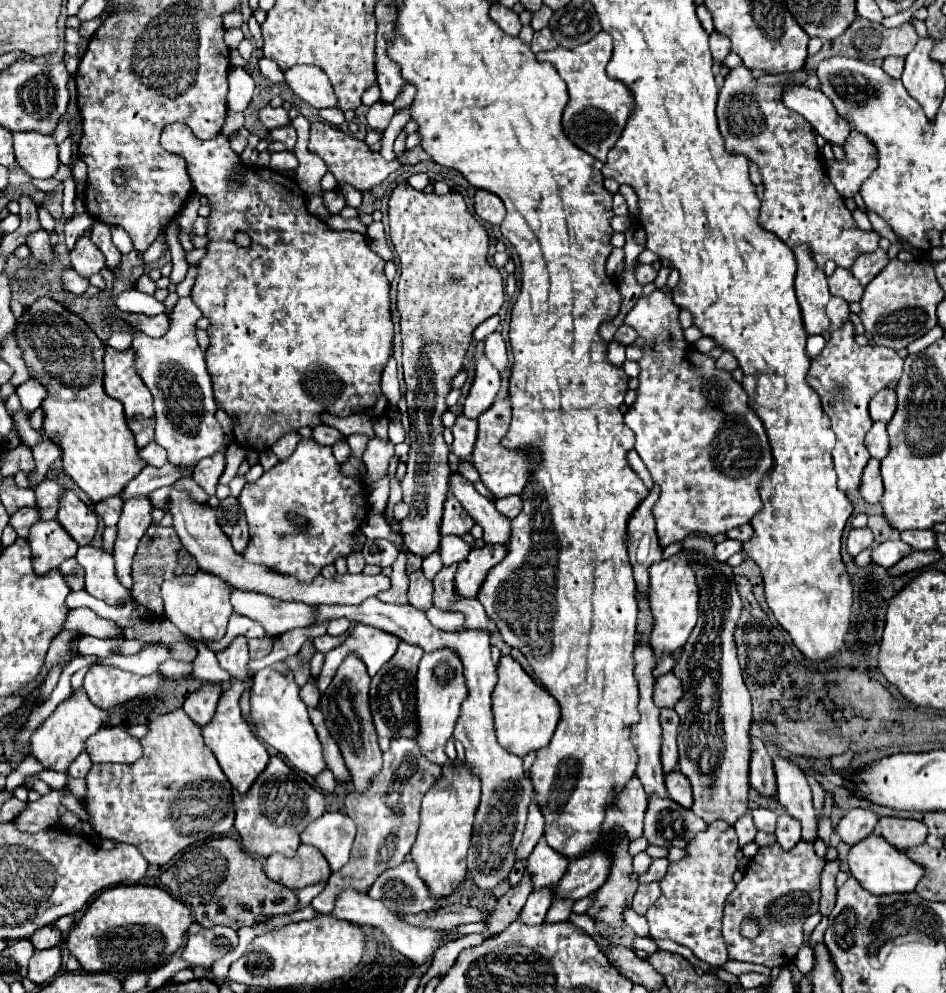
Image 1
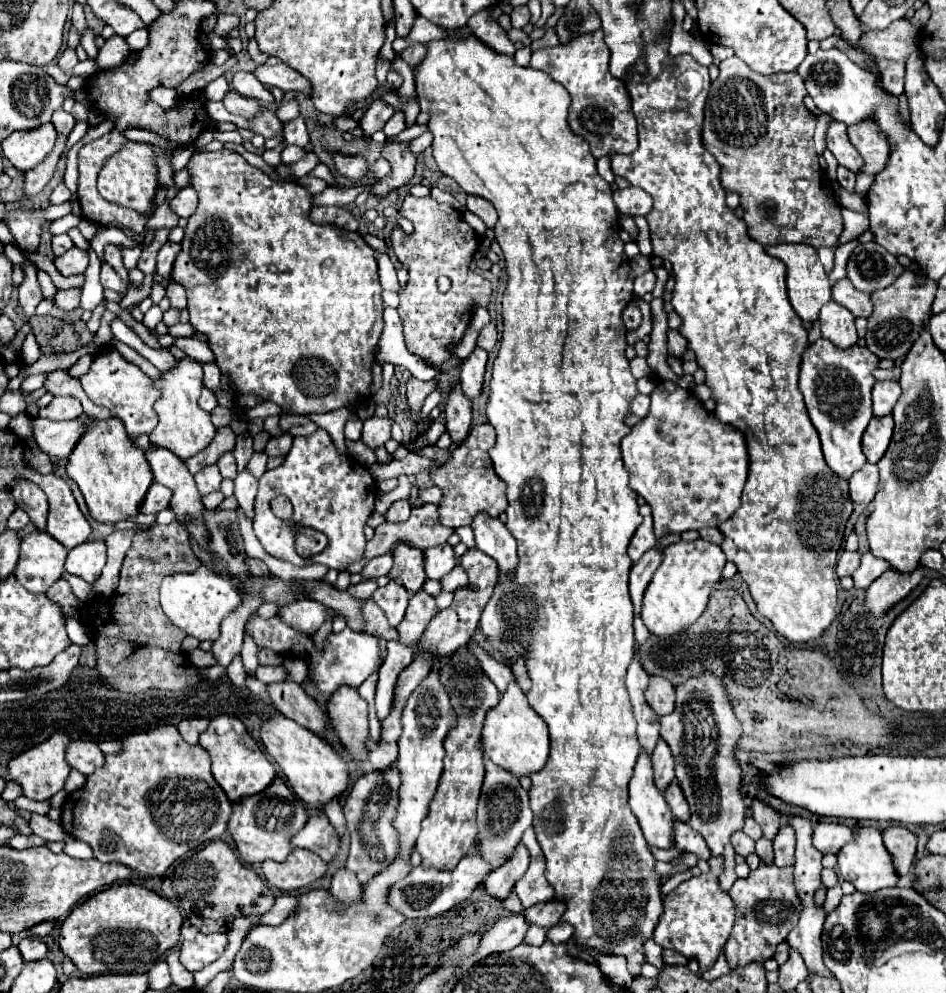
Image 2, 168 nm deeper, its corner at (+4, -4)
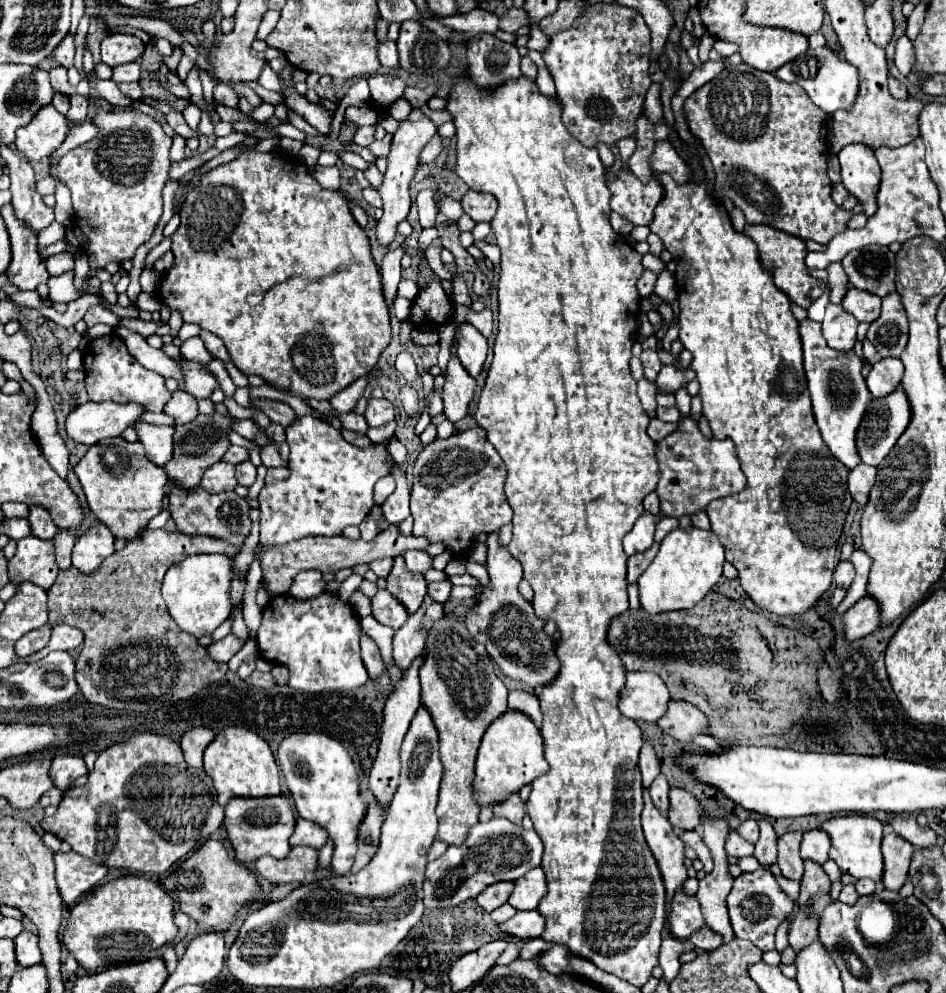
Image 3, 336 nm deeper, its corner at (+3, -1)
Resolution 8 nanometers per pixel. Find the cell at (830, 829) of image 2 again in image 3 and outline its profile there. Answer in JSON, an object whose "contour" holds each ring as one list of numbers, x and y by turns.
{"contour":[[812,829,804,833,804,841,800,847,802,859,812,859,822,865,828,859,828,849,830,849,828,833,822,833,822,829]]}

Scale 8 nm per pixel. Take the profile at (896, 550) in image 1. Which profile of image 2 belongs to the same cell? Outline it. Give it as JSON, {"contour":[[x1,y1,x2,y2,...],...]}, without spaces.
{"contour":[[871,552,863,554,861,556,861,566,855,570,853,574,853,582,855,582,855,588,861,588,865,590,875,578,879,578,883,572,887,570,887,564,883,564,883,560,871,556]]}

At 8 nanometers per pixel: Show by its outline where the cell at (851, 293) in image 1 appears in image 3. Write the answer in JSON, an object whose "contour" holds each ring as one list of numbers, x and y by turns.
{"contour":[[850,287,842,299,844,311,866,323,872,323,880,315,880,303,880,297,870,295,868,291,860,291,856,287]]}

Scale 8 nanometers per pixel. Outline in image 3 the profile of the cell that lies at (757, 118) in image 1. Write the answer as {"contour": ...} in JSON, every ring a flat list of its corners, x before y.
{"contour":[[740,63,740,65,734,65,734,67,728,67,724,69,718,77,714,77,712,81,708,81,706,85,702,85,700,89,696,89,684,103,684,109,686,109,686,115,688,115,688,127,690,131,696,135,696,139,700,139,700,143,704,145,710,161,712,161,712,167,714,167,714,173,716,173,716,193,718,197,728,197,732,199,732,203,744,211,746,215,746,223,748,225,770,225,778,231,784,231,788,235,794,235,794,237,800,237,804,241,812,239,816,243,828,243,832,237,836,237,836,233,842,233,846,227,848,227,848,221,852,215,860,213,860,205,856,205,854,209,850,211,844,211,844,209,838,209,838,205,832,201,830,197,830,191,832,191,832,183,826,175,826,157,828,157,828,115,816,107,812,103,812,99,808,97,808,93,804,93,804,89,800,89,800,85,792,85,792,83,786,83,786,81,780,81,778,77,774,77,774,73,764,73,764,71,758,71,758,69,752,69,750,65,746,63]]}

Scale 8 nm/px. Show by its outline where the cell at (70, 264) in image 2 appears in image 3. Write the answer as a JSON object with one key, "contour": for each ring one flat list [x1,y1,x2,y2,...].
{"contour":[[64,251,64,253,52,255,46,261,46,269,50,275,62,275,62,273,74,269,74,261,76,261,76,255,72,255,70,251]]}

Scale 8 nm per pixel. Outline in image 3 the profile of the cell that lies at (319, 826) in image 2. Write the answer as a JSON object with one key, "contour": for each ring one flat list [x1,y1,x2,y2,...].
{"contour":[[302,817,296,819,296,831,290,837,292,847,308,845,308,847,314,847,314,849,322,849,326,841,328,841,326,829,320,829,320,825,316,825,314,821,308,821,308,819,302,819]]}

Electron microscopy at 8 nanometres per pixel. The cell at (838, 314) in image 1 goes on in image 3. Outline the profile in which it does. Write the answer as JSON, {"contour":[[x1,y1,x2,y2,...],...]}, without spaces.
{"contour":[[828,303,826,315,822,321,822,333,826,343,838,351,848,351,856,343,856,327,858,321,850,313,846,313,840,305]]}

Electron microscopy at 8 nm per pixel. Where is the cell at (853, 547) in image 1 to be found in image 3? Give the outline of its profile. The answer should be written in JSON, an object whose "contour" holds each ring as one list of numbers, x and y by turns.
{"contour":[[840,561,840,563,836,565,836,571,834,571,834,585,848,589,850,583,852,583,852,579,854,579,852,563,850,563,850,561]]}

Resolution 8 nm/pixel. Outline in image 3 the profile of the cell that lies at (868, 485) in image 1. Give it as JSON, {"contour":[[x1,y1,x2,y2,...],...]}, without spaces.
{"contour":[[860,463,848,475,848,489,850,489,852,495,856,495,856,493,868,495,872,485,874,485,874,481,876,481,876,467]]}

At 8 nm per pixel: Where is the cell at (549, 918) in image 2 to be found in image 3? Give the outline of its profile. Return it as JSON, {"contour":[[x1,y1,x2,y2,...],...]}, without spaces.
{"contour":[[538,909,518,911,512,919,504,921,500,929,504,935,512,935,516,939,540,937,540,933,544,933,544,915]]}

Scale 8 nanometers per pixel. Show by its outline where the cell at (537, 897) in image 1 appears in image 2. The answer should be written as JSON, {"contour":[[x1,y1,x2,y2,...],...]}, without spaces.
{"contour":[[511,914,511,916,495,922,495,926,481,938,479,948,473,954,473,958,469,960,469,964,475,966,489,954,501,954,501,952,515,948,517,944,523,942,527,928,529,928,529,924,523,920,523,914]]}

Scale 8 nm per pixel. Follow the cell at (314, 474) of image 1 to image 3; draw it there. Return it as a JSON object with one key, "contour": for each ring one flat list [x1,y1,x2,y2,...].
{"contour":[[306,415,300,421,286,427,286,443,290,445,288,459,288,479,266,483,258,495,260,501,260,543,264,547,286,545,290,541,308,535,340,535,348,525,360,525,360,521,372,511,374,483,388,473,386,451,382,445,370,445,368,449,358,449,344,441,340,431,332,425]]}

